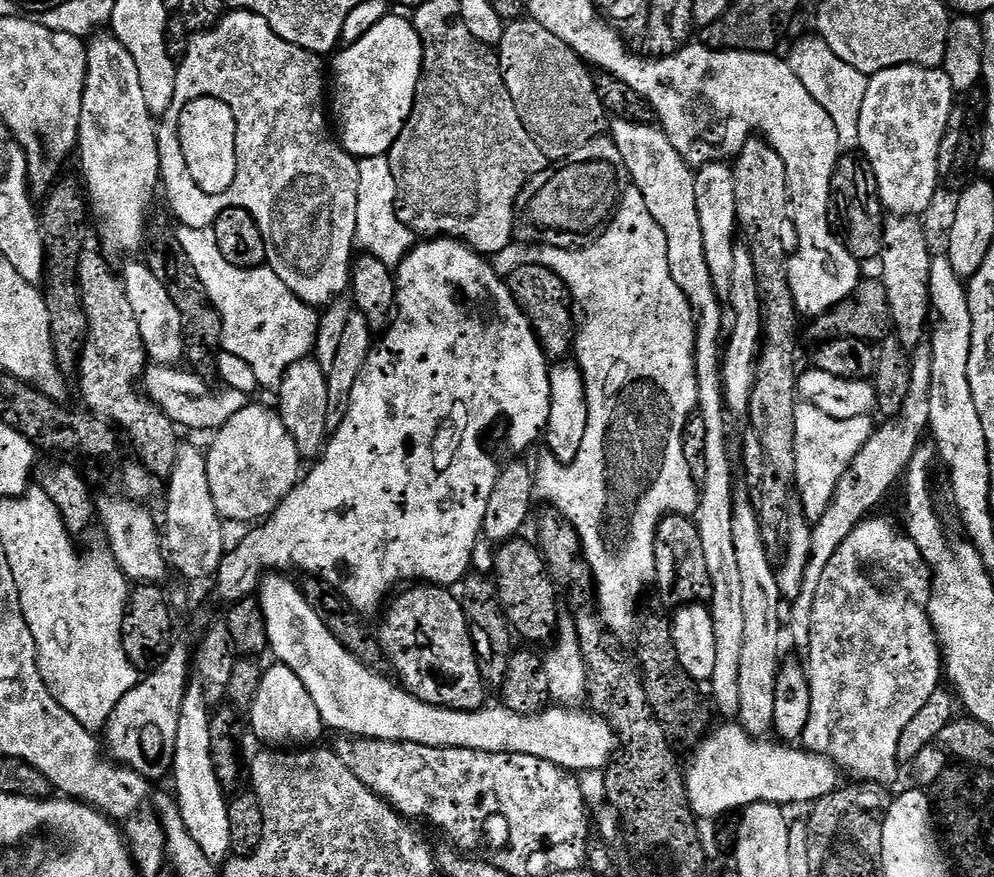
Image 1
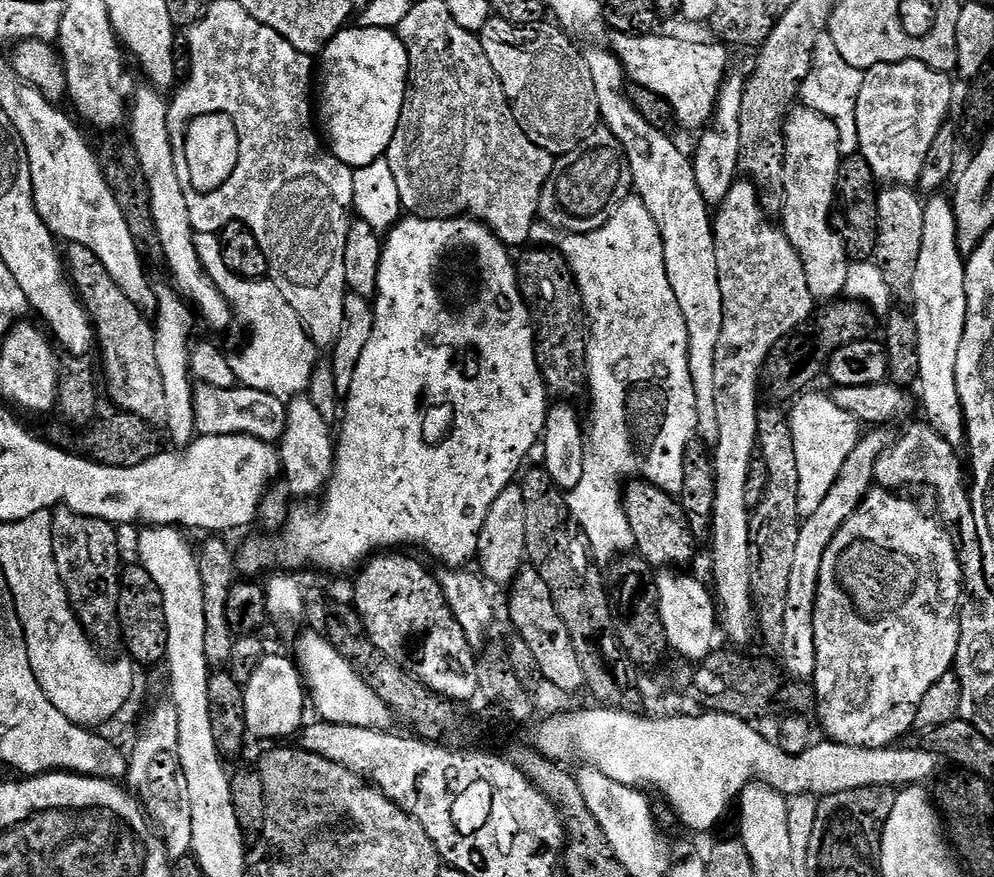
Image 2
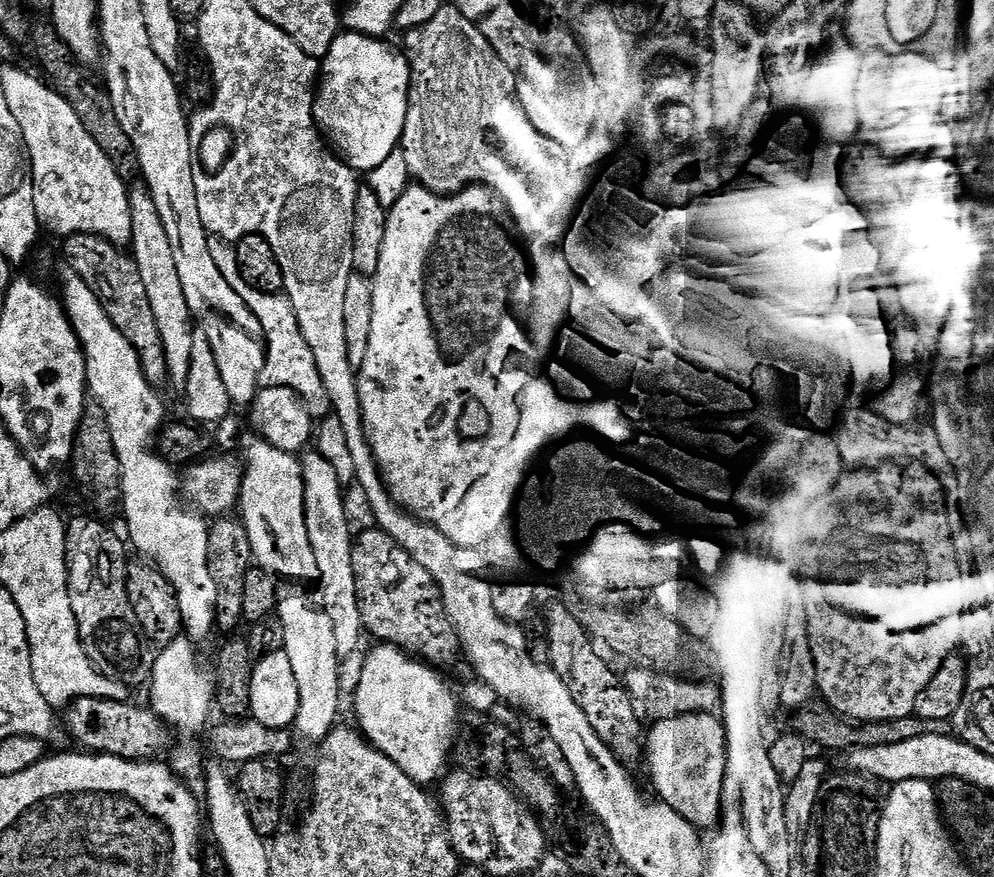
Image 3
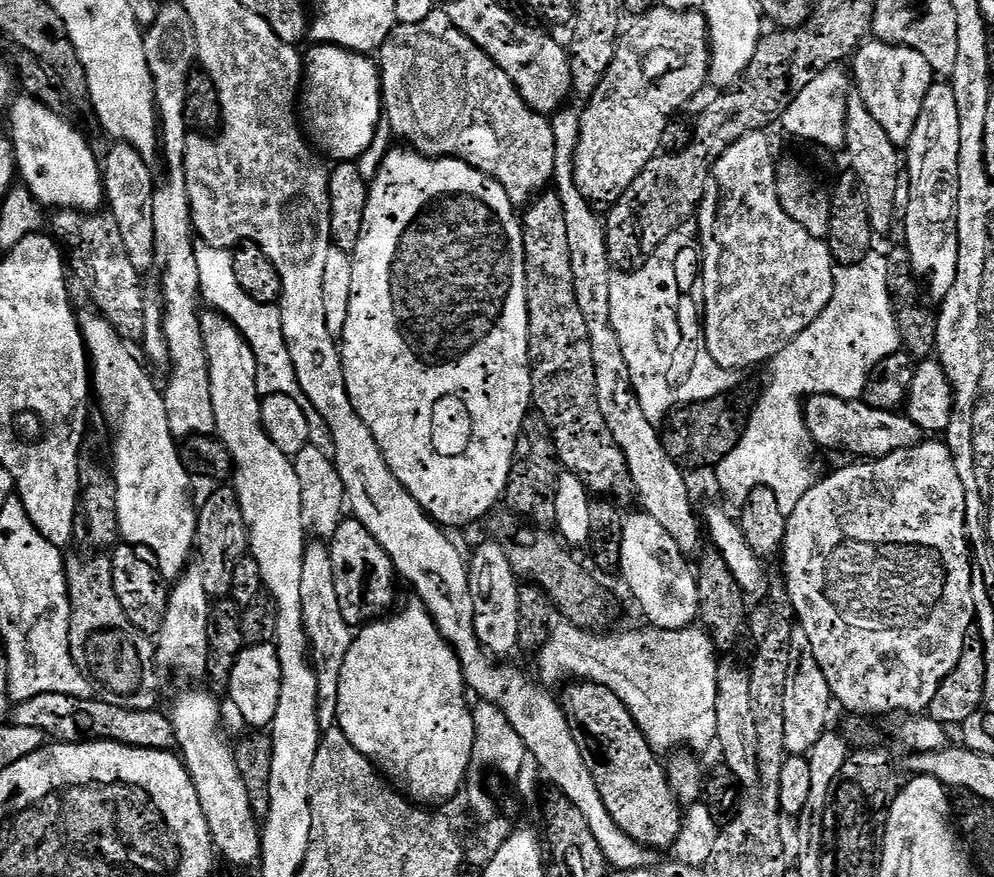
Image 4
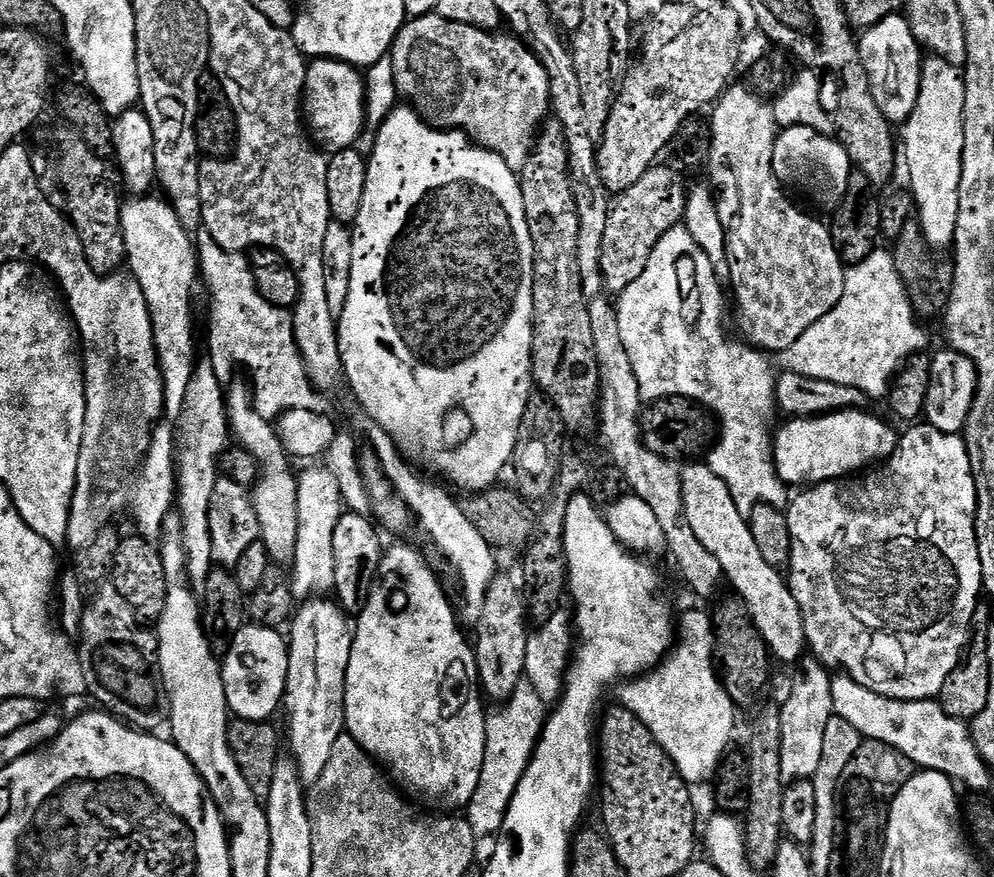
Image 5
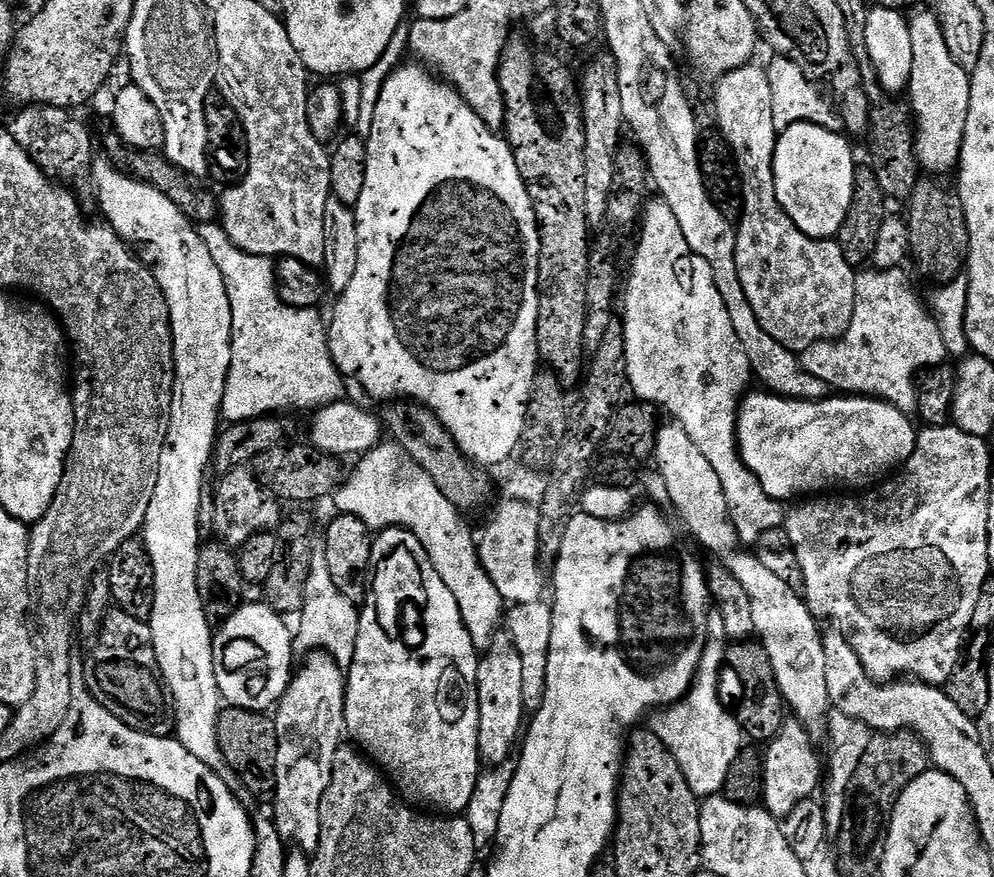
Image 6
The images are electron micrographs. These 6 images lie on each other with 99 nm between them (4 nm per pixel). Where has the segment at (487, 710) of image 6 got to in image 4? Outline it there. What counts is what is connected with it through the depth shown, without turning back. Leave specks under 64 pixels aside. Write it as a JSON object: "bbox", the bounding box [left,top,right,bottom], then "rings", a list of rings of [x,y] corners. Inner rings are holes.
{"bbox":[470,542,522,657],"rings":[[[497,542],[480,544],[470,556],[470,583],[472,585],[472,609],[476,615],[472,629],[476,632],[477,642],[489,657],[508,656],[518,648],[518,606],[522,591],[521,581],[511,569],[503,548]]]}

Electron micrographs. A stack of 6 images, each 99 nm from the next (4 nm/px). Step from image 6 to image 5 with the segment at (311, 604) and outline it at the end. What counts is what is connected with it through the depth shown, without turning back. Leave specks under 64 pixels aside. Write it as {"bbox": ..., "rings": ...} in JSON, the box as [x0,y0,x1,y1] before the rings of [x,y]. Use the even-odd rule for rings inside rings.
{"bbox":[294,466,346,594],"rings":[[[308,466],[303,473],[299,473],[296,489],[298,490],[298,538],[296,539],[296,554],[294,557],[294,565],[296,564],[296,580],[295,583],[301,584],[304,588],[317,588],[317,593],[328,594],[334,589],[334,526],[338,526],[340,517],[346,511],[346,505],[338,482],[334,478],[334,474],[327,466],[320,468],[312,468],[316,466]]]}

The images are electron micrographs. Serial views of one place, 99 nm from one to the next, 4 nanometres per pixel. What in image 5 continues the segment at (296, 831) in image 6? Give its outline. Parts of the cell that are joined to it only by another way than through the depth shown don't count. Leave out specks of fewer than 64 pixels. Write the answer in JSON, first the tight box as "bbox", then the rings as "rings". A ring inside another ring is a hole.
{"bbox":[286,598,354,786],"rings":[[[316,598],[320,600],[308,600],[304,605],[297,607],[294,612],[294,619],[291,621],[292,636],[288,640],[288,687],[286,689],[286,708],[288,704],[288,736],[286,732],[286,744],[292,747],[290,752],[291,759],[296,761],[298,770],[300,771],[300,779],[305,785],[311,786],[318,782],[318,778],[322,774],[322,770],[326,770],[326,762],[330,762],[330,750],[334,750],[334,742],[338,742],[338,738],[345,735],[344,726],[344,675],[348,669],[350,660],[350,650],[352,649],[352,641],[354,639],[354,628],[350,623],[349,617],[346,615],[339,603],[330,598]]]}

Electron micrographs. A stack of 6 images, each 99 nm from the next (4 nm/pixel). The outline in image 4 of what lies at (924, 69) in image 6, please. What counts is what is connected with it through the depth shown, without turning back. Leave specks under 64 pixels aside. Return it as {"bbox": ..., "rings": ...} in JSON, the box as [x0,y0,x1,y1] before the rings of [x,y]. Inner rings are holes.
{"bbox":[904,82,960,298],"rings":[[[933,82],[926,102],[922,102],[922,114],[918,114],[914,134],[906,145],[906,196],[908,192],[908,209],[904,212],[904,236],[908,239],[906,251],[917,277],[926,285],[927,295],[929,292],[937,298],[950,294],[958,270],[956,207],[958,206],[958,150],[960,149],[959,117],[958,98],[954,98],[951,83]]]}

